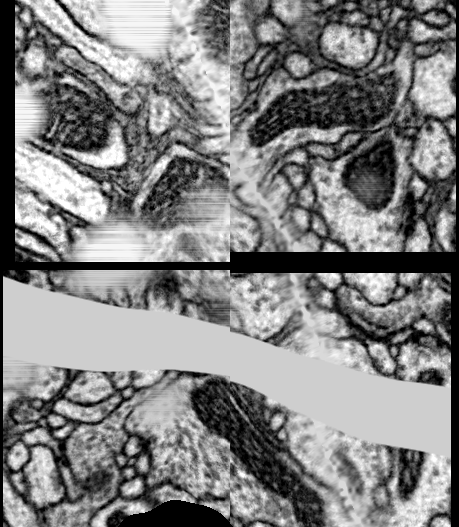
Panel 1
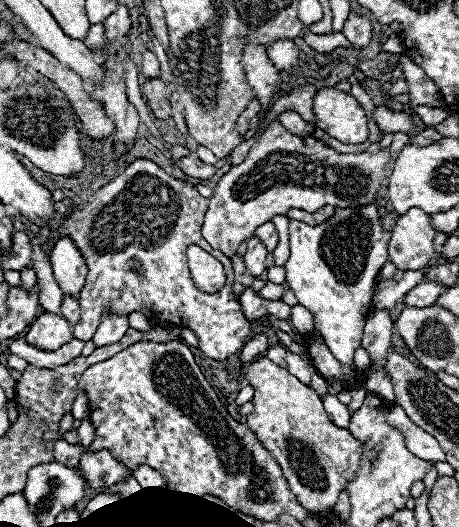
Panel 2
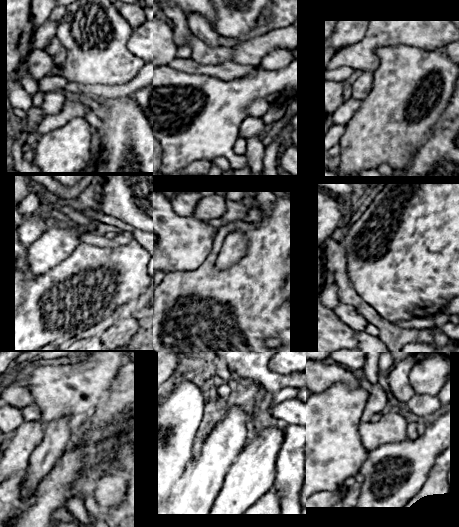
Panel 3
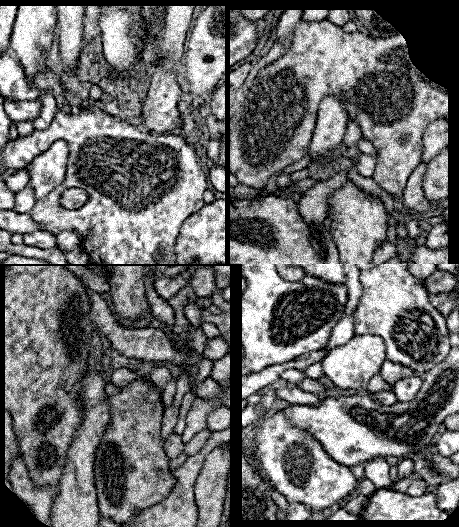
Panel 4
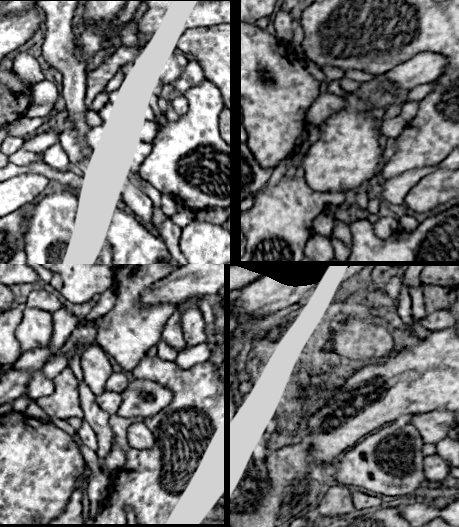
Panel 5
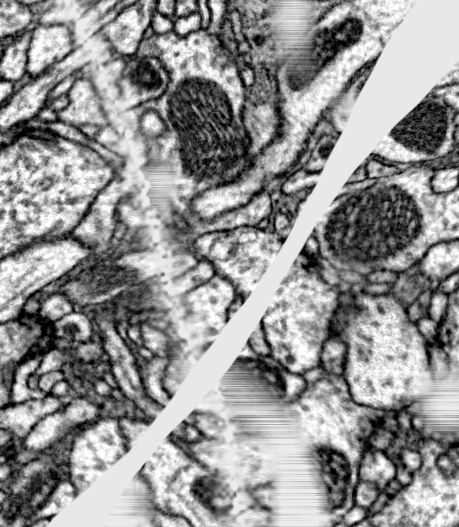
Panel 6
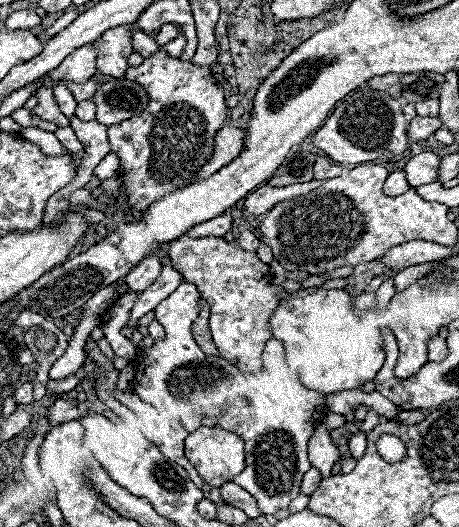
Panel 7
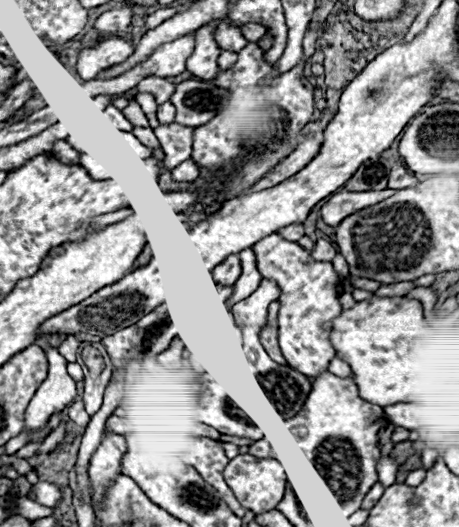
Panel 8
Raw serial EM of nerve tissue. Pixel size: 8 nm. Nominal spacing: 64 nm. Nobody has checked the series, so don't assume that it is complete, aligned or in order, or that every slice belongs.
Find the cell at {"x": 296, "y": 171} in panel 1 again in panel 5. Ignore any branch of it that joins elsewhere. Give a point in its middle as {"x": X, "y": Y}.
{"x": 193, "y": 75}

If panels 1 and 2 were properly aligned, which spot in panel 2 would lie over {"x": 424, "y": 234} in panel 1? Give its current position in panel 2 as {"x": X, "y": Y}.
{"x": 387, "y": 318}

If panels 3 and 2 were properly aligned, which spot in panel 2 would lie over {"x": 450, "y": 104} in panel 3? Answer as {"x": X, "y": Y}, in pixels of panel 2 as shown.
{"x": 295, "y": 491}

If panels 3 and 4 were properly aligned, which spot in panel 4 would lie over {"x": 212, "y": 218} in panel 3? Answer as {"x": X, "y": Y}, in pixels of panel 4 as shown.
{"x": 201, "y": 270}

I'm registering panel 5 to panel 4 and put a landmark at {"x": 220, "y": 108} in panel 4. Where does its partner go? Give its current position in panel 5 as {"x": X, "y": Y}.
{"x": 331, "y": 507}

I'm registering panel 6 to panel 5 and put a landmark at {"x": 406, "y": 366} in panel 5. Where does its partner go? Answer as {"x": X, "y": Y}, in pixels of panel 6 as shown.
{"x": 376, "y": 3}

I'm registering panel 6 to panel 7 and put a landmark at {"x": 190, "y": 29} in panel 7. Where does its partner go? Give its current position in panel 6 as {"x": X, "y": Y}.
{"x": 202, "y": 1}

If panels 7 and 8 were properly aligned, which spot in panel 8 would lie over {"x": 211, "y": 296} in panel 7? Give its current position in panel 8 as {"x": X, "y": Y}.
{"x": 285, "y": 304}

